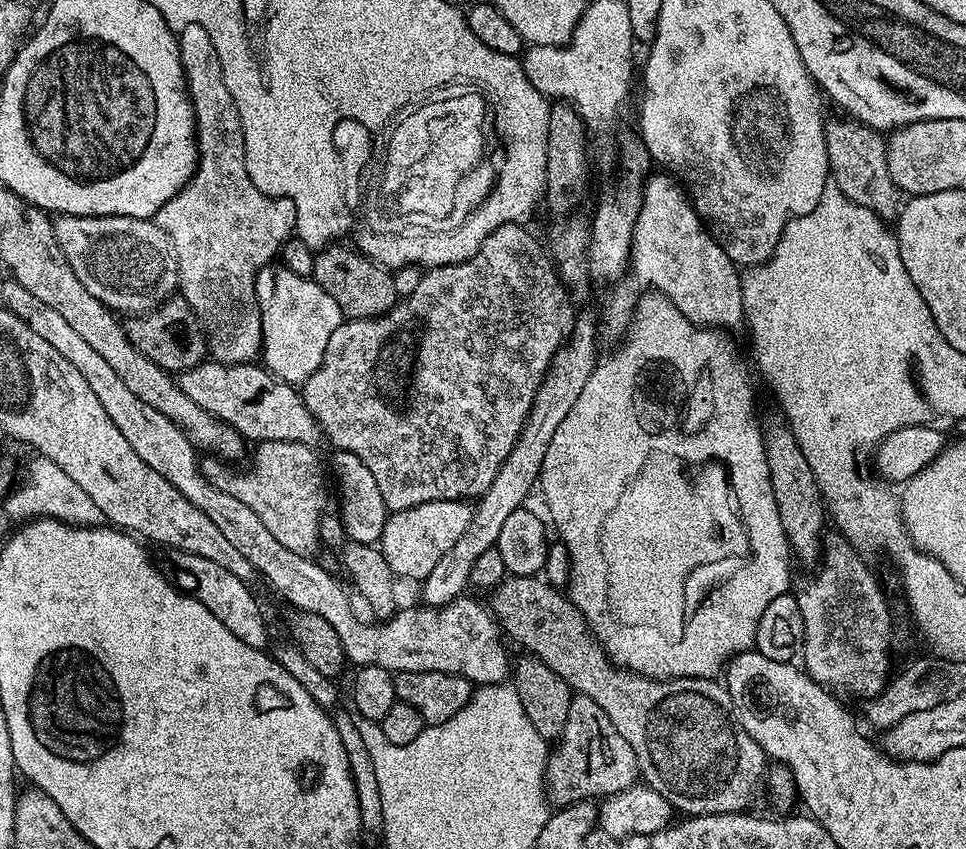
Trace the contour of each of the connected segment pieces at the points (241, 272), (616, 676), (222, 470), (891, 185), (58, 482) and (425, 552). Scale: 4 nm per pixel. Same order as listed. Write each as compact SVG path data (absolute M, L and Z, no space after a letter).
M191 24L179 29L176 41L196 119L198 159L195 176L174 194L174 198L170 198L170 202L166 202L166 206L156 211L154 219L172 243L176 269L180 272L179 295L192 307L199 320L211 359L218 364L251 364L261 355L264 346L256 271L281 255L281 248L296 226L296 207L289 196L269 196L250 182L244 157L242 118L234 98L230 98L230 90L226 90L222 62L218 62L218 50L214 50L210 34L206 34L203 26Z
M509 575L491 589L490 596L490 611L496 617L503 635L509 641L517 640L525 653L546 662L546 666L550 666L550 670L554 670L562 682L572 687L573 693L594 698L594 702L606 710L618 734L630 742L630 750L634 750L636 755L636 767L643 783L662 794L662 798L666 798L666 802L670 802L677 813L709 816L751 809L748 807L756 796L756 787L759 784L761 787L766 776L766 757L762 746L758 746L754 738L746 734L728 689L719 679L679 676L673 680L652 680L627 668L617 668L592 635L586 618L576 609L574 602L539 575Z
M262 440L255 445L252 461L248 468L236 469L227 460L219 456L205 455L200 460L202 474L218 489L219 492L246 502L258 519L266 525L266 530L294 554L309 558L322 548L319 536L319 522L326 513L324 506L324 468L313 449L307 444L298 442L274 442Z
M851 118L840 119L844 120L829 119L824 126L828 170L835 188L842 190L850 202L858 202L858 206L874 210L874 214L886 222L895 221L902 207L902 193L894 178L890 178L885 137L877 129L868 128Z
M37 455L36 460L28 464L28 481L19 488L13 487L8 495L3 497L2 507L10 518L17 516L17 521L27 522L33 518L47 518L49 520L63 520L66 524L77 526L100 526L105 523L102 510L94 506L94 501L90 499L90 494L74 482L74 478L69 478L66 470L58 470L54 462L50 462L46 457Z
M439 500L414 506L410 510L393 512L387 517L385 528L378 541L380 553L386 558L386 566L398 578L423 582L438 566L446 550L458 542L462 530L470 526L473 505L462 500Z

